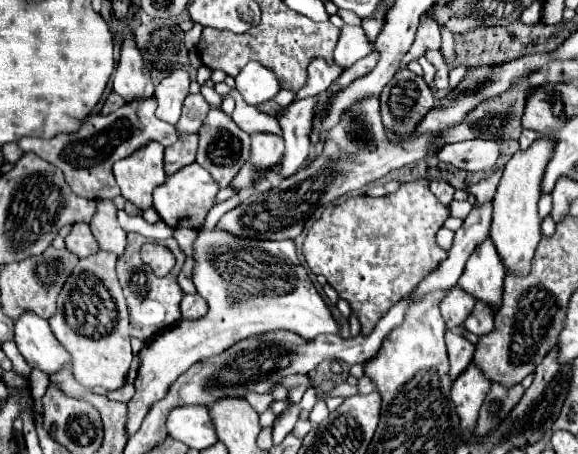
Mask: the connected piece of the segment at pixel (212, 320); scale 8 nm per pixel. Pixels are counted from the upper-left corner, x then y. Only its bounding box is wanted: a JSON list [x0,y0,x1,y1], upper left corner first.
[127,231,341,437]

